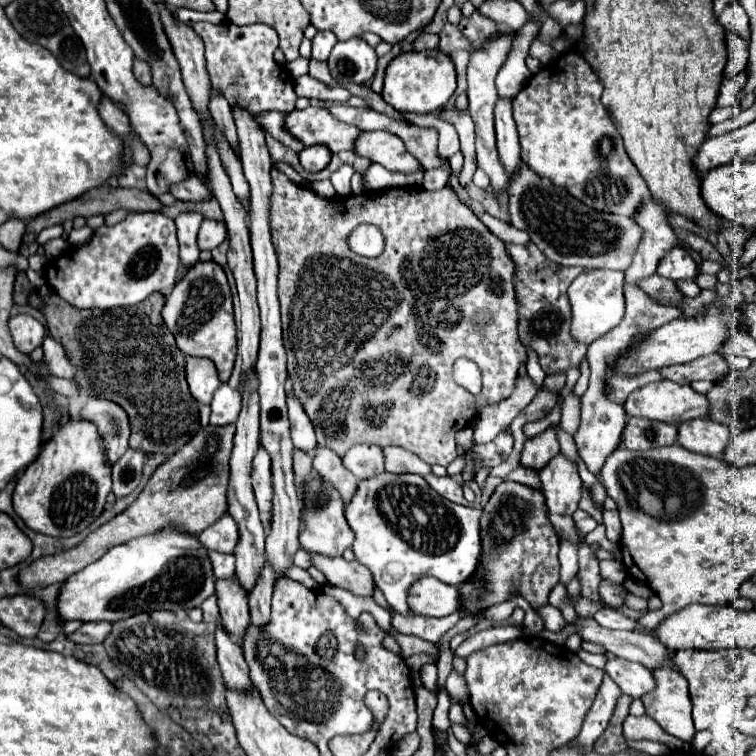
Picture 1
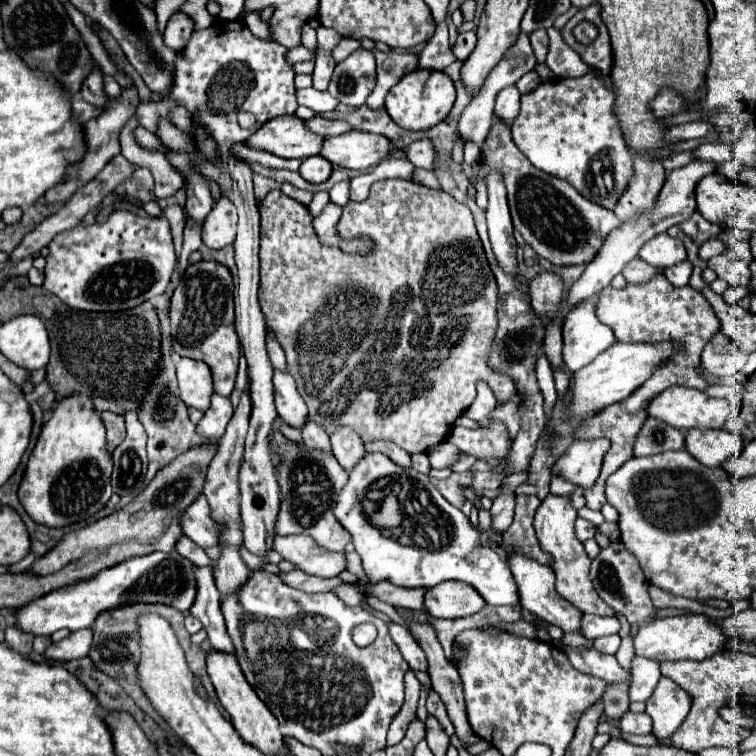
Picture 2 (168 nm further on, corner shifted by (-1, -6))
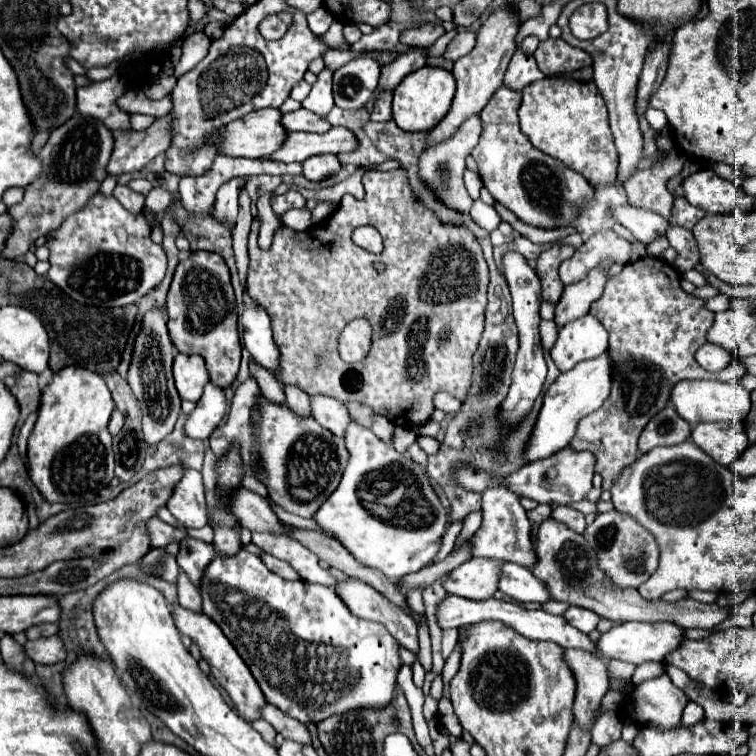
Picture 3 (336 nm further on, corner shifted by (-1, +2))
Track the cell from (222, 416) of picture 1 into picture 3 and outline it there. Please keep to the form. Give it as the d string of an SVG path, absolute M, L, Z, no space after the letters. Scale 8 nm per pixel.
M207 383L195 409L189 413L183 431L191 439L207 439L227 413L227 399L221 387Z

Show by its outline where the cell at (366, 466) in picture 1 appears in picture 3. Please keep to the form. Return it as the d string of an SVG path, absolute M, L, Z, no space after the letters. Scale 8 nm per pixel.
M311 395L311 413L319 425L329 429L331 433L343 437L345 425L351 421L349 411L343 403L327 395Z

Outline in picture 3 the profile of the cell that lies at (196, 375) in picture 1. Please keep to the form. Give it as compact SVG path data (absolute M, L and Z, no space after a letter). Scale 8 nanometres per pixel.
M177 353L177 357L175 357L173 377L175 377L175 387L181 395L181 399L187 399L193 403L197 403L201 399L203 387L209 381L203 357L181 355L181 353Z

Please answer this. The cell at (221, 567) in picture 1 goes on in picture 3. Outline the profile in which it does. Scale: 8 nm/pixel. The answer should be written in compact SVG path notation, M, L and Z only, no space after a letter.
M151 517L145 525L145 531L149 535L149 541L151 541L151 549L157 549L157 547L165 547L169 545L171 541L181 541L187 537L187 533L183 529L175 529L167 523L163 523L159 517Z

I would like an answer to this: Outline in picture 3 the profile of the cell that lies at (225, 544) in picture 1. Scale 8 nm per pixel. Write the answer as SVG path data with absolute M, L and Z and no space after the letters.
M185 469L181 481L175 485L167 509L183 527L205 527L207 525L207 507L203 493L201 473L195 469Z

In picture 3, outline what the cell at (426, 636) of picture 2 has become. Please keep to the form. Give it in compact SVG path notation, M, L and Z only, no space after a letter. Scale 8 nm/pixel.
M291 527L291 537L297 539L301 545L305 545L309 551L313 551L319 559L323 559L331 567L337 567L345 575L357 577L357 579L373 585L389 601L393 601L395 605L399 605L407 613L411 613L405 603L405 593L401 589L397 589L397 585L393 585L391 579L387 579L383 573L377 573L377 569L369 569L369 567L361 565L353 555L349 555L349 551L345 551L343 545L337 545L337 541L333 541L331 537L325 537L319 531L309 531L309 529L299 529L299 527Z

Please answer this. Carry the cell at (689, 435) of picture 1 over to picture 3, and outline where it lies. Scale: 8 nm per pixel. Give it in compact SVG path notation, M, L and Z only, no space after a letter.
M699 423L693 427L691 439L721 465L733 465L749 447L747 433L739 423Z

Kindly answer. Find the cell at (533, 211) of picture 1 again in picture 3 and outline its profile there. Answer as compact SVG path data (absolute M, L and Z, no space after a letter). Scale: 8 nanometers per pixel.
M509 87L497 89L489 105L479 113L483 131L477 147L473 149L473 159L479 165L479 175L485 189L507 209L511 209L521 221L537 227L567 227L583 209L583 205L593 197L593 187L589 181L563 165L561 161L535 149L527 135L519 131L517 109L521 105L521 93Z

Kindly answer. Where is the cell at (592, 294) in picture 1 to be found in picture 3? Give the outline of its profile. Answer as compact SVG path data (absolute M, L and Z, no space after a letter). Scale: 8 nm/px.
M585 315L559 329L559 337L551 349L551 359L555 361L559 371L565 373L571 371L581 361L603 355L605 349L607 349L605 327L597 319Z

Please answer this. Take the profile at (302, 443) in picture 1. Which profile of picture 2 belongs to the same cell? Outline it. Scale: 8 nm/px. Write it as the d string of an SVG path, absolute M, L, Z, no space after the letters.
M275 371L273 385L275 385L275 405L277 405L279 417L287 425L291 425L295 429L301 429L307 423L309 415L307 415L305 401L297 393L297 387L295 387L293 377L289 373Z

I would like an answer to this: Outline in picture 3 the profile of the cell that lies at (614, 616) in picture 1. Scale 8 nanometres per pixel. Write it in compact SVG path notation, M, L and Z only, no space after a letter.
M569 607L563 617L567 619L567 623L571 623L575 629L579 629L583 633L593 631L599 623L599 617L593 611L587 611L587 609L581 609L581 607Z

